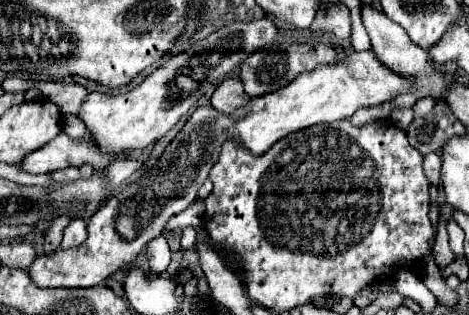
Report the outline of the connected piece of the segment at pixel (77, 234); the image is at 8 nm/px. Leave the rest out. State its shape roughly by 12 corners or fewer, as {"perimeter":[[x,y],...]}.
{"perimeter":[[73,219],[65,227],[61,249],[87,239],[87,223]]}

